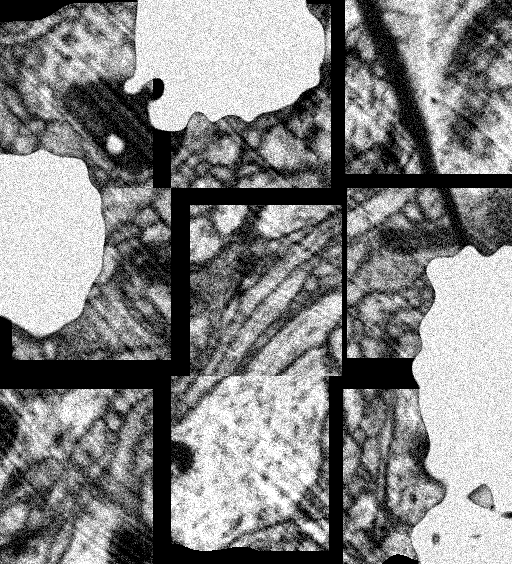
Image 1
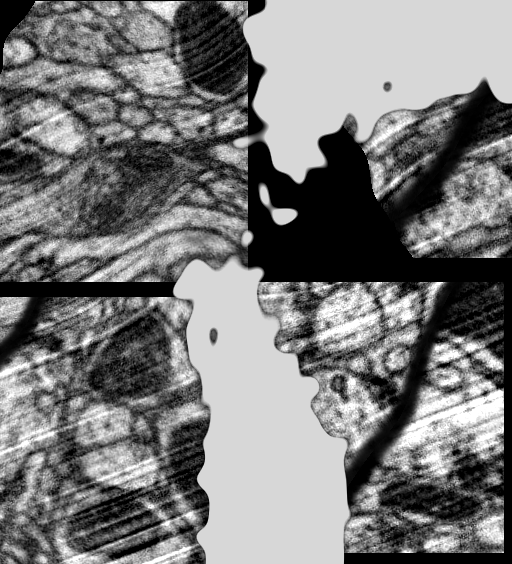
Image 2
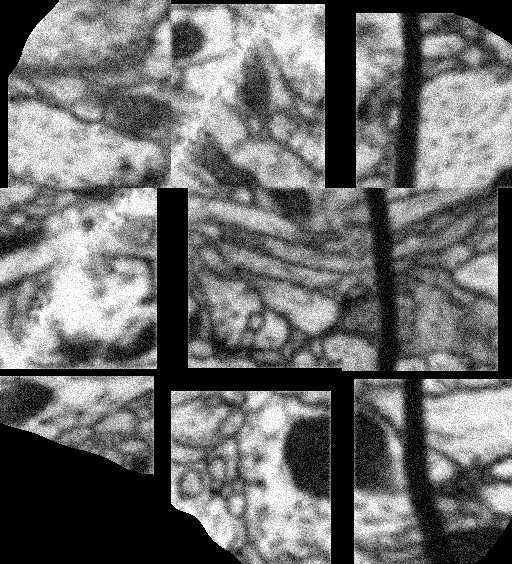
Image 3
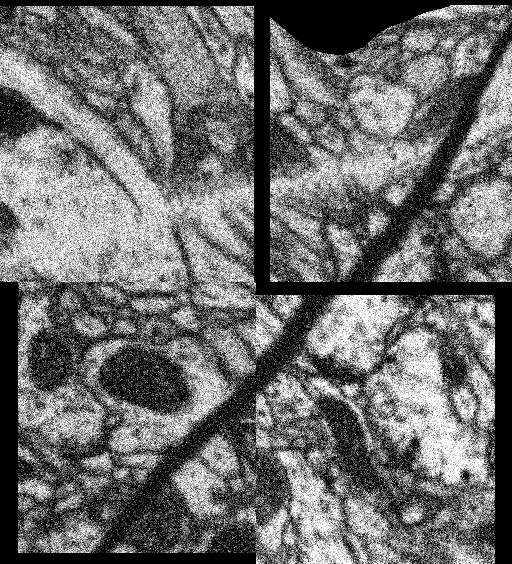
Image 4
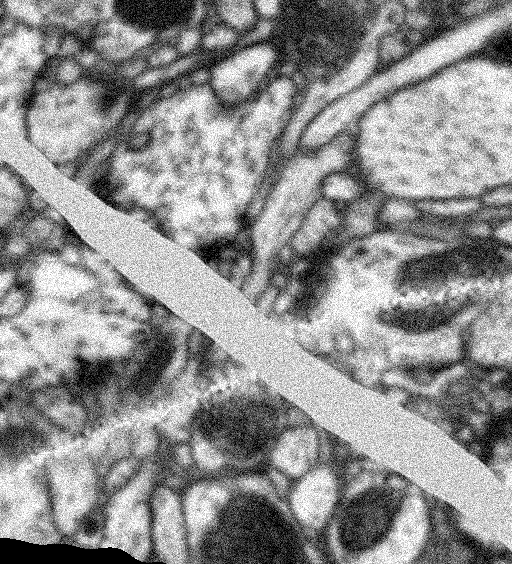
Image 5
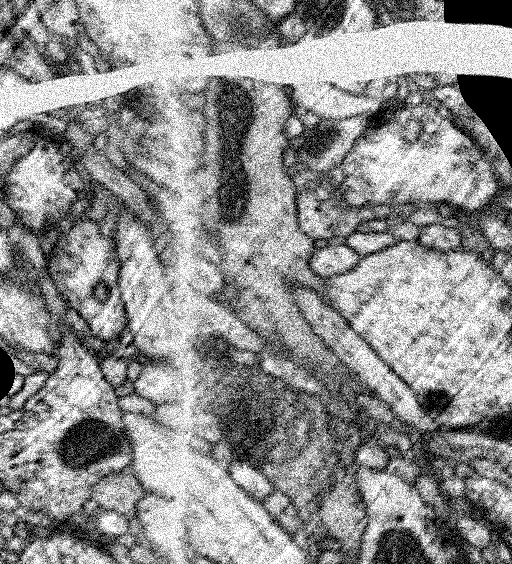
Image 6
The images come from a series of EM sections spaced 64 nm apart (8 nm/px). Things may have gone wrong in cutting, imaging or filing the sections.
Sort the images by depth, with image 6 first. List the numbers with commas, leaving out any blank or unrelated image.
6, 3, 1, 4, 2, 5

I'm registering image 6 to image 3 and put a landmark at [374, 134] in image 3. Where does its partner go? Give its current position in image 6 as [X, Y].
[339, 224]

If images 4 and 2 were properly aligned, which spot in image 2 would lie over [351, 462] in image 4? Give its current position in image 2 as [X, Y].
[450, 509]

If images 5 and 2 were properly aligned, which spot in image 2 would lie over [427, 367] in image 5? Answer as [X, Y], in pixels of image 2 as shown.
[12, 482]

